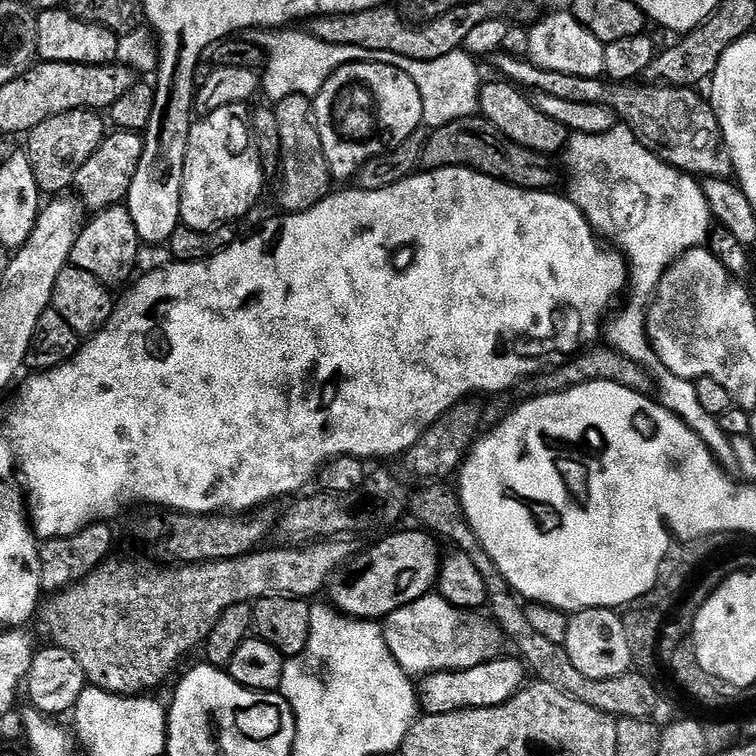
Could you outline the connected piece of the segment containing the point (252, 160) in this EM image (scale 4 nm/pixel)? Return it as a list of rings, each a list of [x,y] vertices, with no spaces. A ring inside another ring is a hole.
[[[231,104],[197,119],[186,146],[180,218],[185,228],[208,232],[240,220],[260,200],[266,173],[260,164],[248,104]]]

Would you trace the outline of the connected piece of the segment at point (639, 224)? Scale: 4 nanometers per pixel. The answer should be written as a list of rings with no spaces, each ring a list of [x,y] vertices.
[[[617,126],[611,128],[606,134],[582,134],[581,132],[575,133],[570,140],[570,152],[572,148],[572,157],[568,160],[568,189],[566,189],[566,195],[569,200],[573,200],[578,206],[578,210],[583,212],[584,217],[588,220],[588,223],[592,225],[593,229],[601,237],[609,236],[613,240],[615,247],[619,249],[625,260],[628,261],[628,278],[630,281],[630,293],[632,292],[632,301],[628,304],[628,309],[625,312],[620,312],[616,317],[613,315],[611,319],[607,321],[606,324],[606,336],[608,332],[607,343],[611,347],[615,348],[617,352],[621,352],[626,358],[630,358],[638,366],[642,366],[645,372],[652,377],[655,387],[658,389],[660,387],[660,396],[658,395],[659,403],[663,404],[665,408],[670,409],[678,419],[682,422],[686,422],[686,426],[690,426],[690,430],[694,430],[694,434],[698,434],[698,438],[702,438],[702,442],[710,450],[710,454],[714,457],[717,462],[719,462],[721,468],[729,474],[736,474],[740,472],[740,460],[736,456],[736,451],[732,445],[732,437],[729,436],[722,430],[722,426],[719,425],[717,417],[711,416],[705,408],[701,406],[698,402],[698,394],[696,393],[695,383],[691,380],[683,380],[678,378],[675,374],[671,372],[666,365],[660,361],[658,354],[654,350],[651,340],[648,339],[648,313],[646,309],[649,307],[650,301],[655,293],[656,287],[660,285],[660,279],[664,277],[664,271],[671,264],[674,263],[677,258],[682,254],[689,252],[691,248],[702,248],[709,243],[710,237],[714,231],[714,219],[711,212],[710,206],[707,204],[707,198],[704,197],[703,190],[701,188],[701,181],[695,176],[689,176],[686,172],[679,172],[677,168],[672,167],[671,164],[662,162],[658,159],[655,154],[650,150],[646,150],[646,146],[642,146],[642,142],[638,142],[638,138],[633,132],[629,130],[626,126]]]

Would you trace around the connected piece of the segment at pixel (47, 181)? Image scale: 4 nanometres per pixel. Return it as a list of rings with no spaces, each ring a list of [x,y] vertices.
[[[79,108],[63,112],[54,118],[46,118],[46,122],[27,133],[26,153],[41,193],[64,194],[68,192],[67,188],[71,189],[75,185],[78,170],[86,166],[94,150],[98,150],[98,146],[104,141],[104,124],[106,125],[105,117],[99,111]]]

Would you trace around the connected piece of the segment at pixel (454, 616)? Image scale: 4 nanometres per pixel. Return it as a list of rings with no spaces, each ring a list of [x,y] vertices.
[[[429,594],[402,606],[402,610],[394,610],[394,614],[383,621],[386,646],[390,646],[390,654],[394,654],[398,666],[413,678],[423,678],[432,672],[473,668],[493,659],[501,651],[502,641],[502,633],[491,619],[479,620],[476,616],[465,615],[439,594]]]

